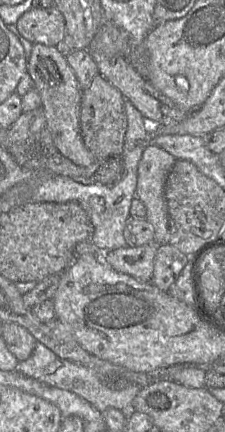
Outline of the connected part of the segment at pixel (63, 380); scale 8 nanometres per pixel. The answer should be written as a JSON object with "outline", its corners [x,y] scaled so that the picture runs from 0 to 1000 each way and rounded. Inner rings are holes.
{"outline":[[[173,789],[156,796],[151,810],[129,829],[84,836],[76,859],[213,891],[329,907],[396,928],[449,956],[480,944],[516,944],[538,949],[556,961],[587,958],[600,954],[587,944],[587,931],[631,900],[613,891],[569,891],[538,903],[493,903],[458,894],[400,854],[351,840],[258,826],[231,810]]]}

